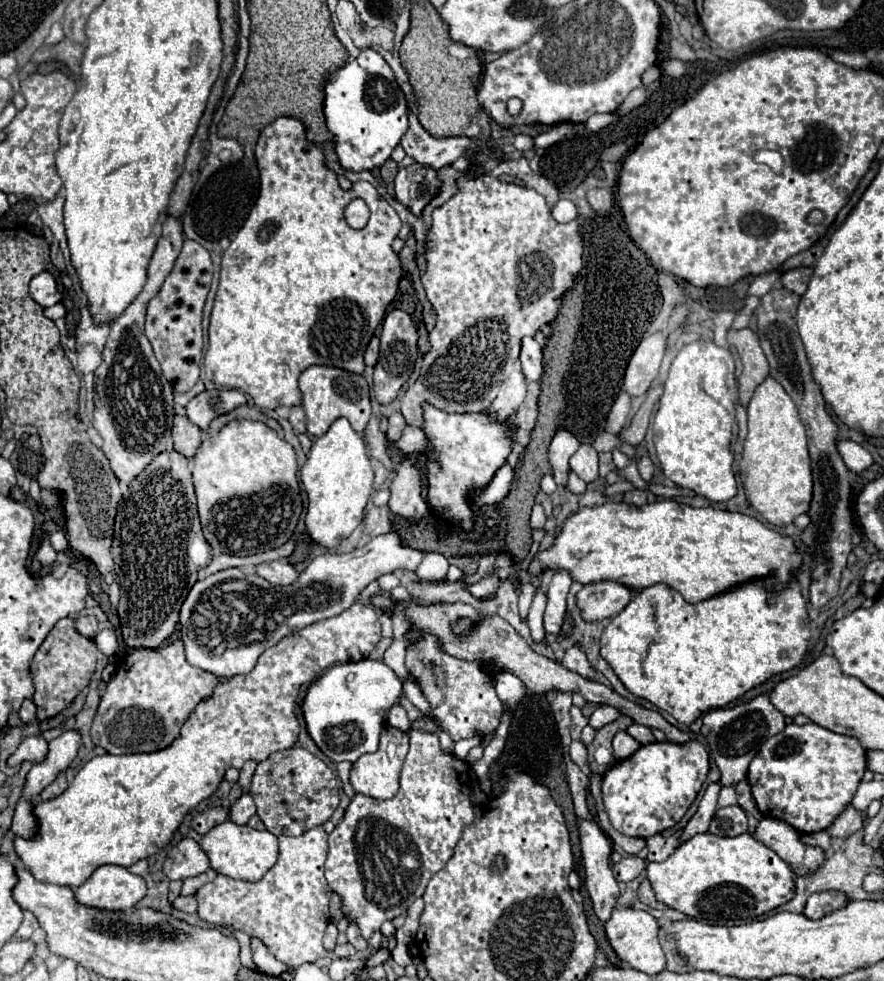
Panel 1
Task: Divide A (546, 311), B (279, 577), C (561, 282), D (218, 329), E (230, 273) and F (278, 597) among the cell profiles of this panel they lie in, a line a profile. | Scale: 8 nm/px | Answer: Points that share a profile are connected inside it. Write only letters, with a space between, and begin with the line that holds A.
A C
B
D E
F

